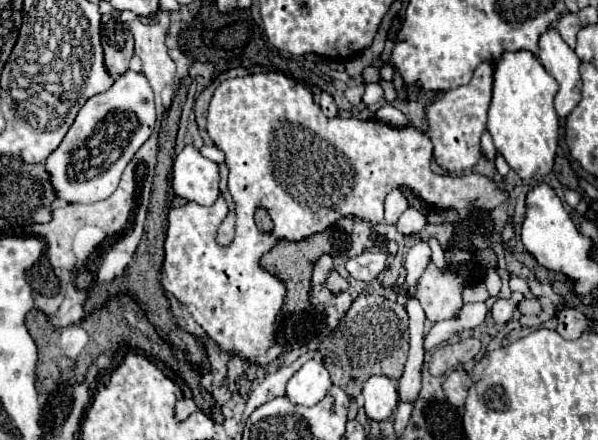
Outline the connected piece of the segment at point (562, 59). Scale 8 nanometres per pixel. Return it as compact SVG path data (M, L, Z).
M548 30L540 36L540 50L538 58L548 74L556 78L560 90L556 94L556 112L558 116L568 116L580 104L580 60L576 52L560 38L558 30Z

